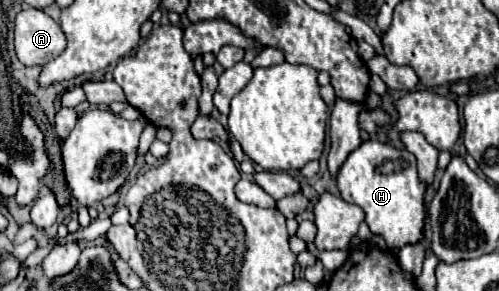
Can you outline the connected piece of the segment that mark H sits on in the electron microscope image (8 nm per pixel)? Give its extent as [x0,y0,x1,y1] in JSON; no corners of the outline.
[336,141,428,249]

